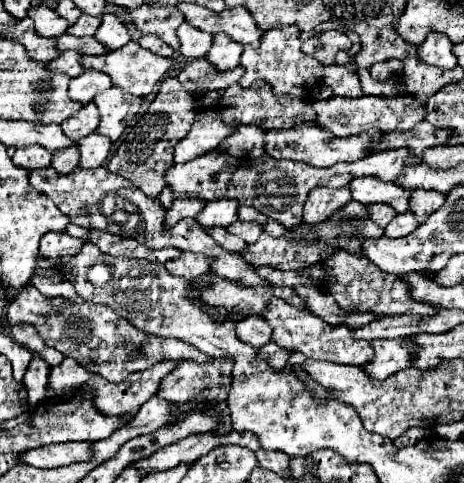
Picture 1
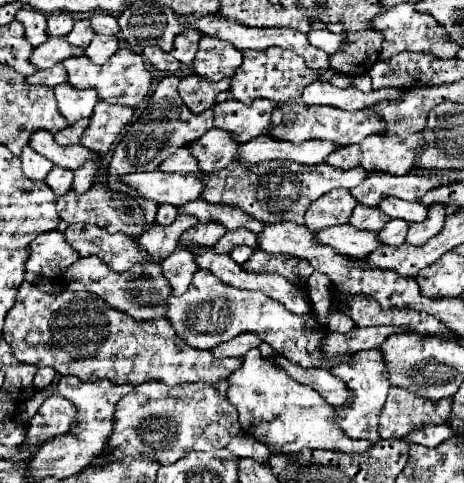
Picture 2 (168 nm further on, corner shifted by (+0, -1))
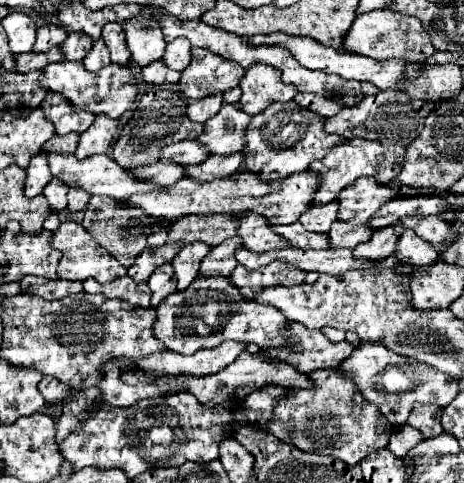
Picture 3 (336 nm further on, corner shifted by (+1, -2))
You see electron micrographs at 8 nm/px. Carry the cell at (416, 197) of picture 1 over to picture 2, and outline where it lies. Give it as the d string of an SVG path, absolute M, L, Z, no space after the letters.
M431 205L429 217L421 223L409 223L407 231L407 243L411 245L425 245L431 237L435 237L445 221L445 207L443 205Z

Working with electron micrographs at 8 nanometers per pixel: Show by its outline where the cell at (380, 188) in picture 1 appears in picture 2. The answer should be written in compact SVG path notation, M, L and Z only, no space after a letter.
M395 197L383 199L381 211L385 211L385 215L391 219L403 219L407 223L417 223L427 219L427 207L423 207L421 203L411 203Z

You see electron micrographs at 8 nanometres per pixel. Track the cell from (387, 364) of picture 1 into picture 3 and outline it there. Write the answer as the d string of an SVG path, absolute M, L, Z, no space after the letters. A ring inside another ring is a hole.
M342 368L314 370L310 376L318 382L314 390L294 390L294 398L286 398L286 402L278 406L278 422L282 422L286 430L282 430L282 426L274 426L270 432L276 438L304 452L330 454L350 466L366 458L366 454L388 446L394 426L386 422L378 406L362 396L358 384L342 372ZM290 434L294 434L294 438L290 438Z

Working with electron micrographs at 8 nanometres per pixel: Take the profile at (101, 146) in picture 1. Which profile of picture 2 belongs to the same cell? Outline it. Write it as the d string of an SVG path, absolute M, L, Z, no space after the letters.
M87 161L87 165L83 165L81 169L75 171L75 181L73 181L73 191L77 195L83 195L95 181L95 163Z

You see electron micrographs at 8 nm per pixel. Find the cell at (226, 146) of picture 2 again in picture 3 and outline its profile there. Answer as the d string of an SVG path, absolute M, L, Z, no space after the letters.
M182 140L178 144L170 144L170 146L166 146L166 150L162 150L162 160L178 162L182 166L198 166L206 158L210 158L210 152L198 140Z

